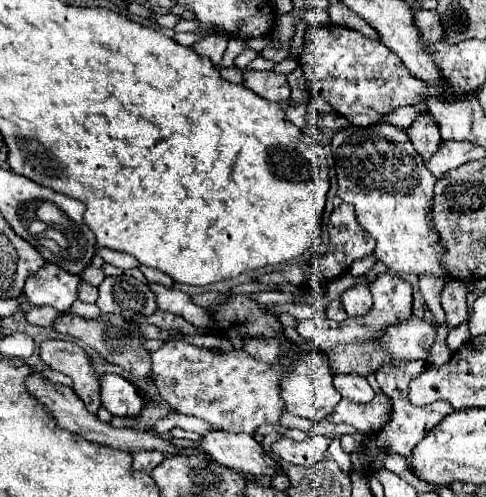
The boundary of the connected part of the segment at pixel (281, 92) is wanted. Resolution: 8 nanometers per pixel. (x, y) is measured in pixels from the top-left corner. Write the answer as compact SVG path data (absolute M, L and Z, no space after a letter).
M245 70L243 78L245 78L247 88L251 88L255 94L259 94L271 102L281 104L291 96L287 76L277 74L275 70Z

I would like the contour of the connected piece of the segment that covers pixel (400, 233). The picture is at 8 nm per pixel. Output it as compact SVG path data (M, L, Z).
M379 122L375 126L351 126L333 136L331 142L335 172L337 172L337 196L355 208L357 220L363 230L375 238L375 258L383 262L389 270L397 274L433 274L445 284L453 278L443 266L445 248L441 238L435 234L435 226L431 222L431 206L433 206L433 184L435 176L425 166L423 158L411 146L407 134L387 122Z

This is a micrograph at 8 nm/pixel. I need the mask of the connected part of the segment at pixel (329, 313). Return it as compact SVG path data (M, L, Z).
M334 300L326 308L326 317L336 322L342 322L348 318L348 315L340 300Z

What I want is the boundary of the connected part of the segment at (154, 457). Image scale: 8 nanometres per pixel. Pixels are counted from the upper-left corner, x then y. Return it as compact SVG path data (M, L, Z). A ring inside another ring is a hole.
M141 450L141 452L133 454L133 470L141 470L141 472L151 474L151 470L163 460L165 460L165 456L157 450Z

